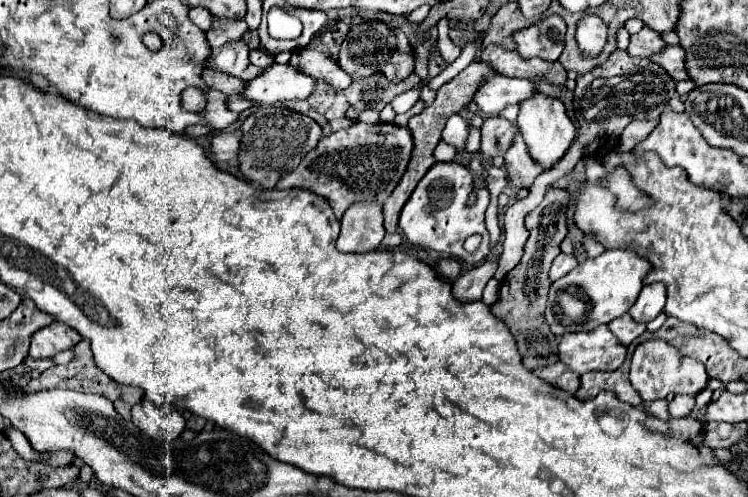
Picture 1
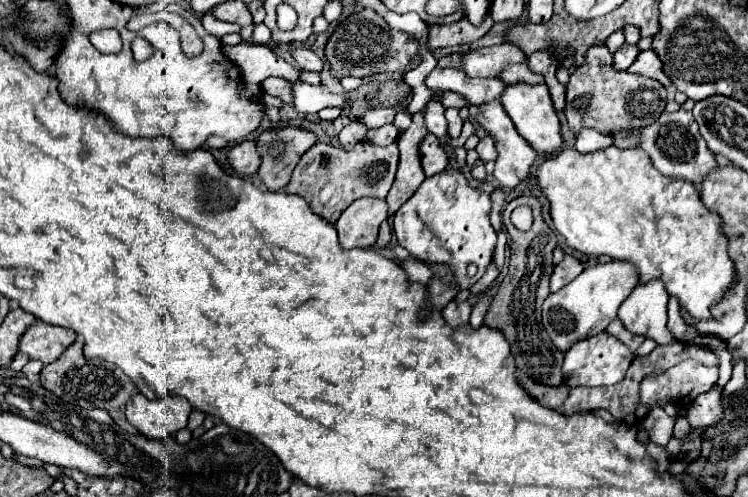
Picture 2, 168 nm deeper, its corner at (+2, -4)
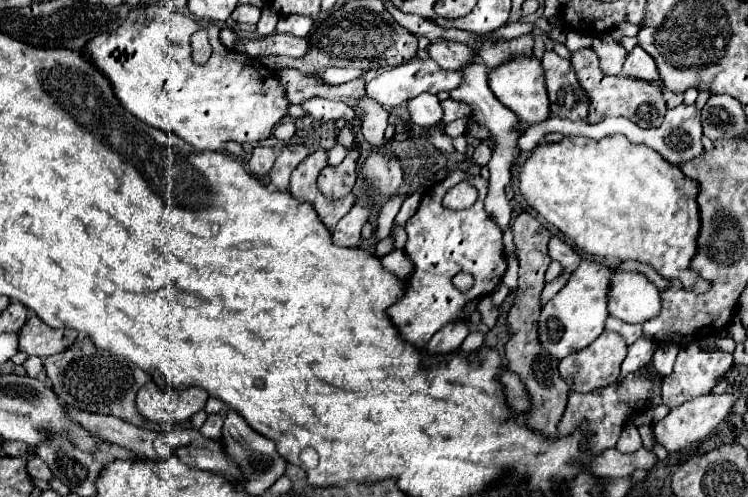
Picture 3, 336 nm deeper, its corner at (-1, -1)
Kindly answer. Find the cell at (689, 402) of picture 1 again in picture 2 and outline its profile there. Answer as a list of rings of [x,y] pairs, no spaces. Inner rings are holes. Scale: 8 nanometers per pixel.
[[[712,388],[704,396],[698,396],[692,402],[692,406],[688,406],[688,416],[686,418],[688,418],[690,426],[708,428],[724,416],[724,406],[722,406],[720,394],[722,394],[720,388]]]

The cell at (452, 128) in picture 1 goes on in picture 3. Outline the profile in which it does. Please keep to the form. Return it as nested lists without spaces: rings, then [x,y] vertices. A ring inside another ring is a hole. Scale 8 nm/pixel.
[[[423,93],[419,97],[413,97],[407,103],[409,115],[411,115],[411,123],[419,125],[419,127],[435,127],[437,121],[443,117],[443,109],[439,105],[437,95],[431,93]]]

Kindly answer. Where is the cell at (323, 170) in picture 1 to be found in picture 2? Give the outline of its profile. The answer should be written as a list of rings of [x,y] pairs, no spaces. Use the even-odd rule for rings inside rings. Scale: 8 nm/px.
[[[360,142],[356,144],[354,150],[346,152],[334,144],[314,144],[300,162],[296,164],[292,172],[292,180],[284,188],[288,194],[298,194],[302,196],[312,212],[322,216],[328,222],[336,222],[340,214],[356,200],[362,196],[372,196],[372,198],[386,198],[394,184],[394,174],[398,168],[398,144],[392,142],[388,146],[372,144],[372,142]]]

